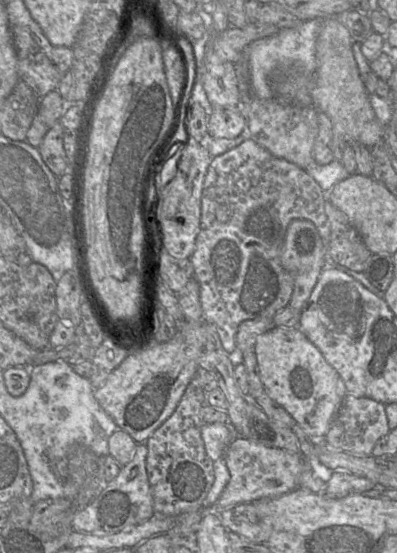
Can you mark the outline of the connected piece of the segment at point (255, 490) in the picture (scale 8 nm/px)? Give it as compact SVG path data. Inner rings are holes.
M235 436L228 445L224 461L229 471L229 481L215 505L218 509L226 509L241 503L252 503L261 499L274 498L289 493L299 484L299 476L304 469L309 469L306 459L300 454L292 454L282 449L266 447L242 436Z

